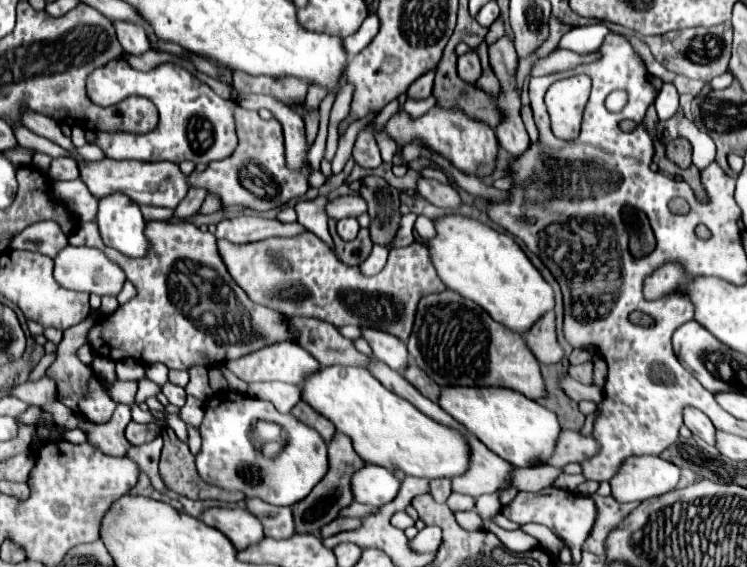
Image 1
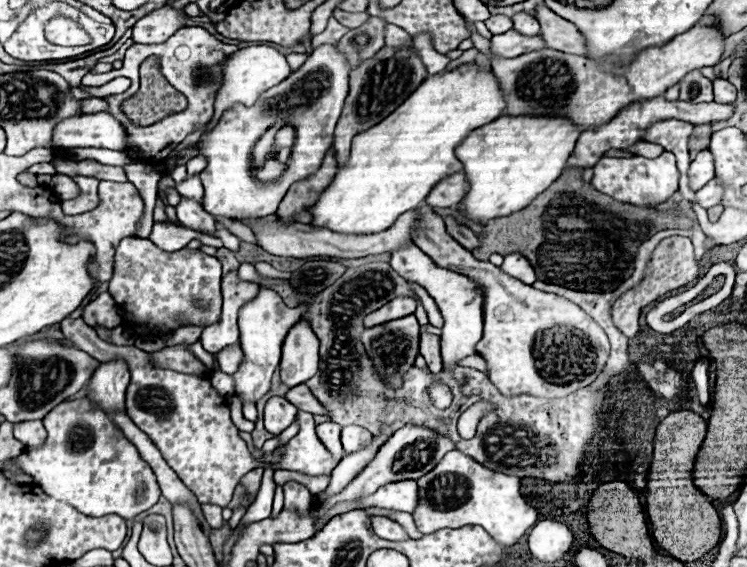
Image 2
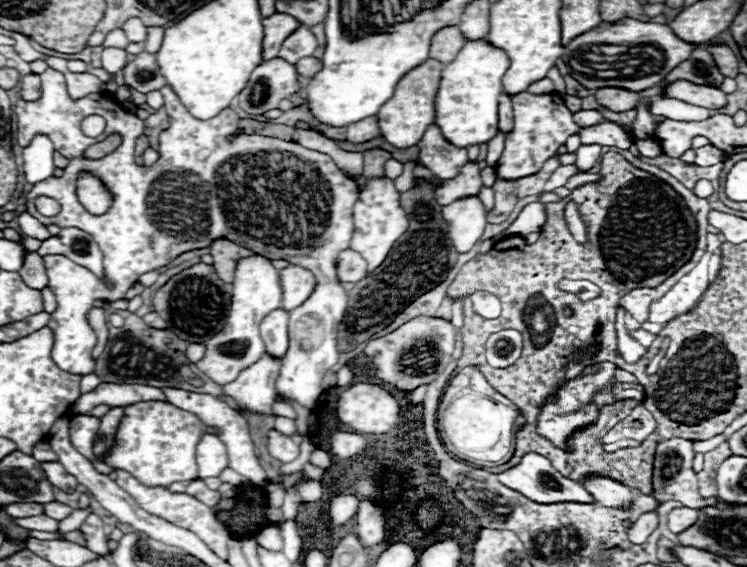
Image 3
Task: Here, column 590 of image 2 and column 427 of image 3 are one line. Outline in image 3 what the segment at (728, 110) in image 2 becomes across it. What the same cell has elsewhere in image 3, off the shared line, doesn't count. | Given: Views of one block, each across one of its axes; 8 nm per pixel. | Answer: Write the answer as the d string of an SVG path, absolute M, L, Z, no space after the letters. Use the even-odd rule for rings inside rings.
M432 124L428 132L424 132L420 144L420 164L430 168L440 178L452 178L460 172L460 168L468 162L468 152L464 148L456 148L450 144L438 124Z

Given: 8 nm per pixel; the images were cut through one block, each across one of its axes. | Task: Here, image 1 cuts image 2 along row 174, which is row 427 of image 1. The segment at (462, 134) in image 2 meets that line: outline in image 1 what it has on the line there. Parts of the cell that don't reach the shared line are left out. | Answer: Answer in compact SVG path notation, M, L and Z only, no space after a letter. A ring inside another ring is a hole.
M328 366L302 384L302 400L334 422L338 432L350 436L364 462L388 470L402 470L420 478L454 478L468 470L470 448L466 438L424 416L408 400L384 388L366 368Z

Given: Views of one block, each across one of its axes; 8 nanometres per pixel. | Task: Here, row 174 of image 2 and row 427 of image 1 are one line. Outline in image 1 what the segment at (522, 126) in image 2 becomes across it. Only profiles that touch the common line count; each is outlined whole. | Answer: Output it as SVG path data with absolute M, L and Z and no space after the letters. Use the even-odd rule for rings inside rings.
M442 388L438 406L512 466L542 464L552 456L560 424L554 412L510 388Z

